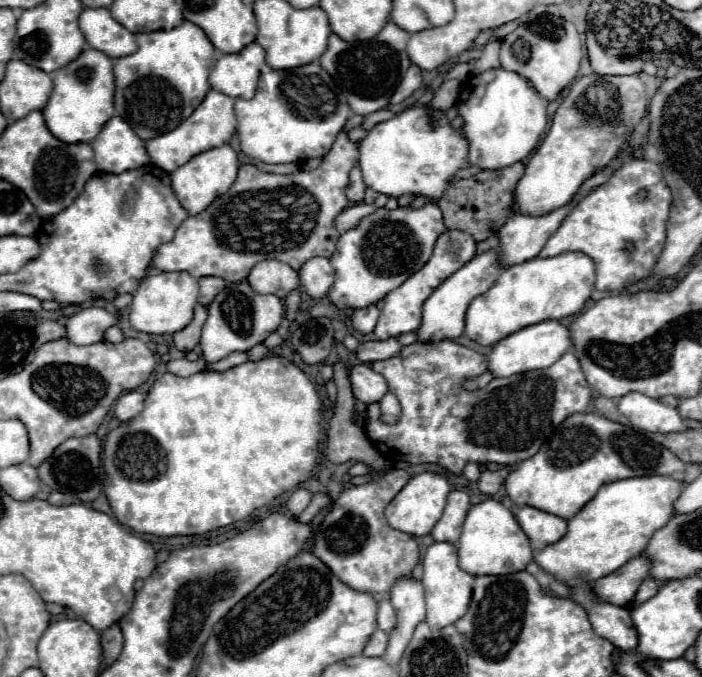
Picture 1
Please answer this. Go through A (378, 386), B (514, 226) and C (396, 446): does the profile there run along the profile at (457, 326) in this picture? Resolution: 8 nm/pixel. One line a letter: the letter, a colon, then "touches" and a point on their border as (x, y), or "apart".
A: apart
B: touches (498, 259)
C: touches (435, 342)

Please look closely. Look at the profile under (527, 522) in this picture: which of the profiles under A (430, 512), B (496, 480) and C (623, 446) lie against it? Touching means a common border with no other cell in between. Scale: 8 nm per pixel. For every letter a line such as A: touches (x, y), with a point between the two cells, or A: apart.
A: apart
B: apart
C: touches (544, 511)

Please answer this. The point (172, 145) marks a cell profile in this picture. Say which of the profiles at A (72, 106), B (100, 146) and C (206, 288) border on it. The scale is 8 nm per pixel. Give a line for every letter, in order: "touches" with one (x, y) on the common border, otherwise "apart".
A: apart
B: touches (147, 152)
C: apart

